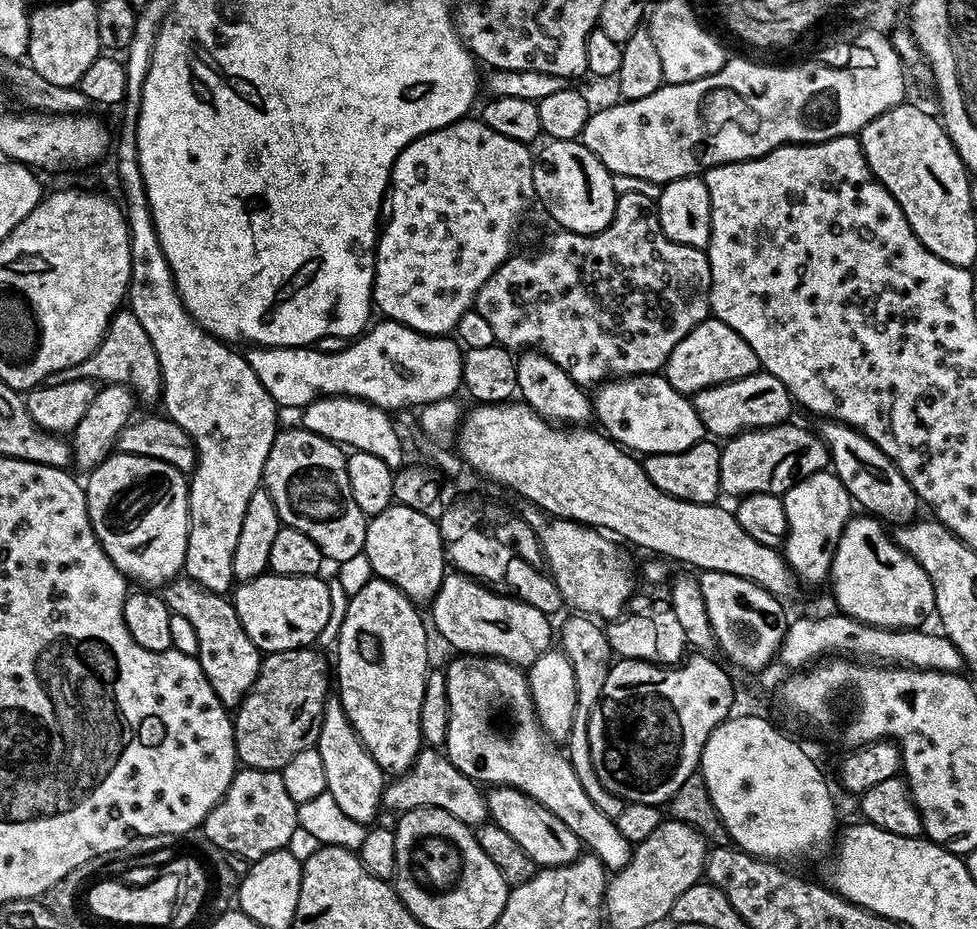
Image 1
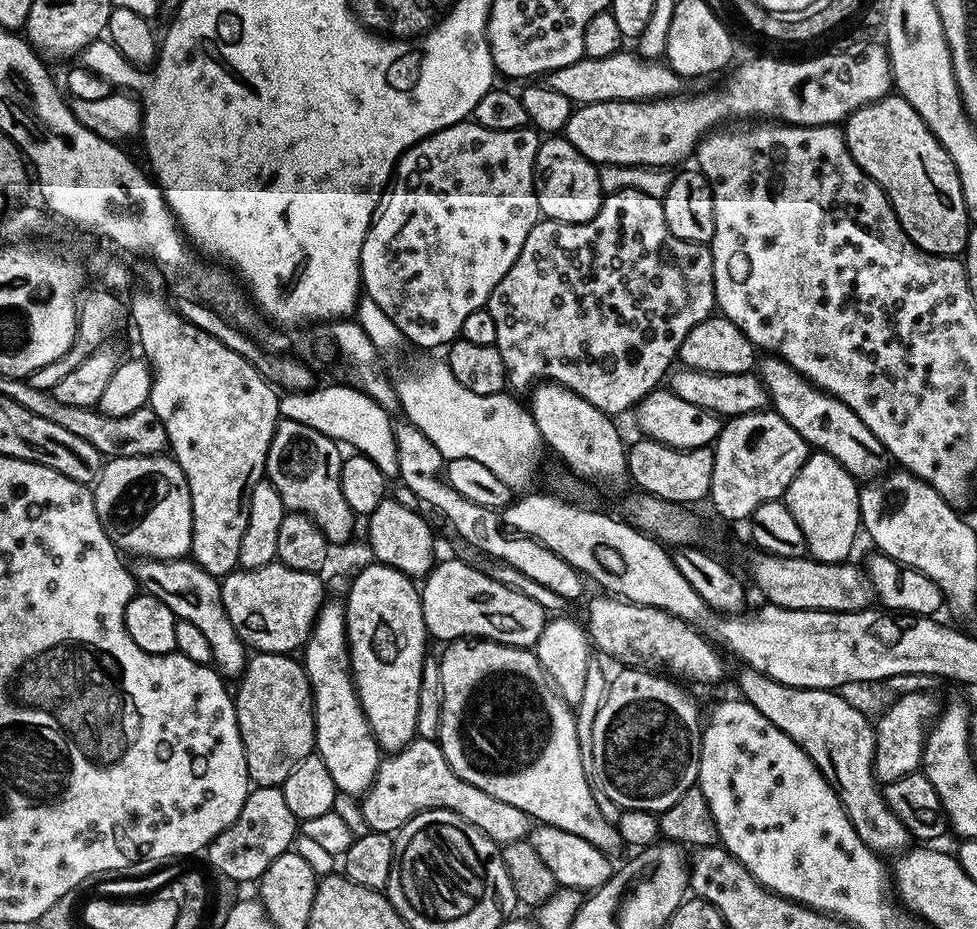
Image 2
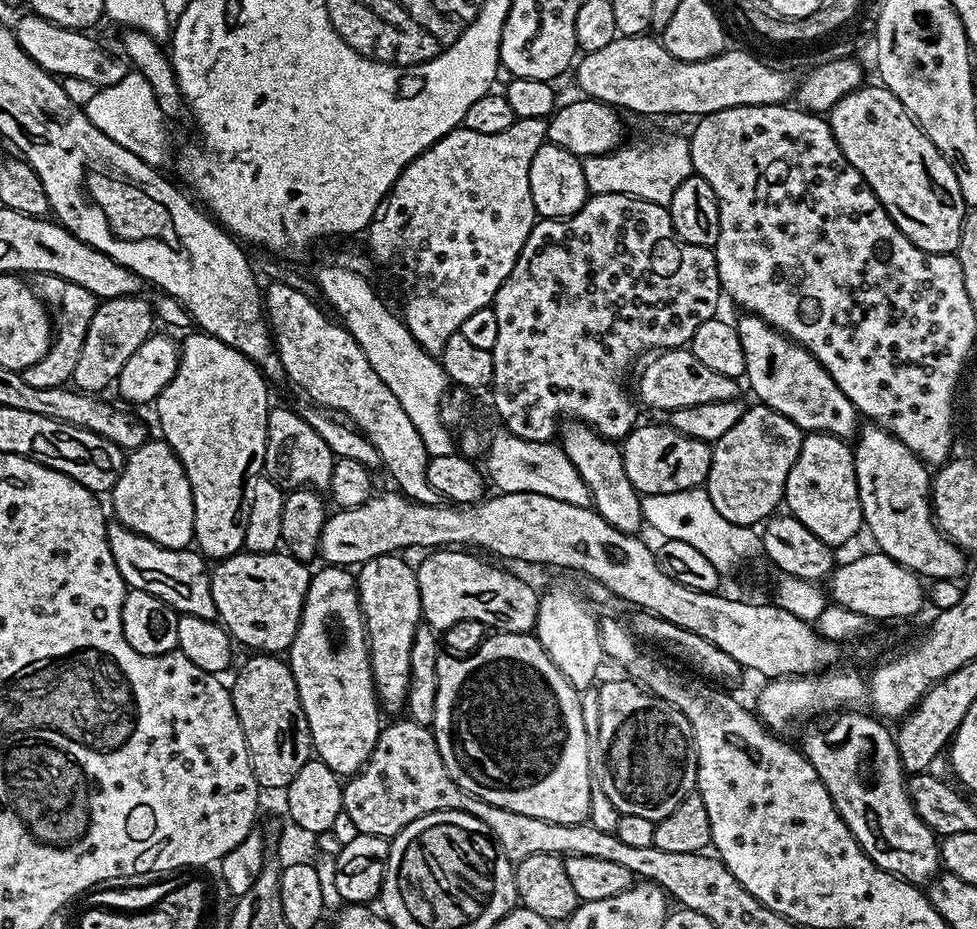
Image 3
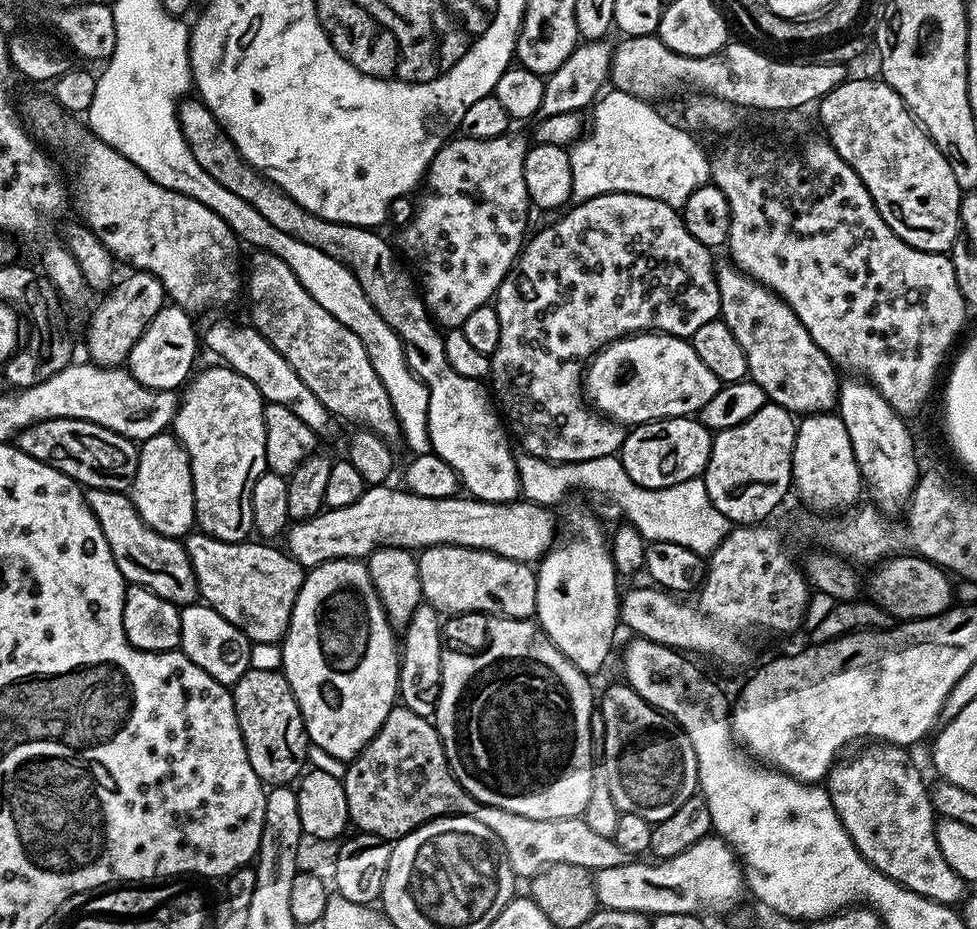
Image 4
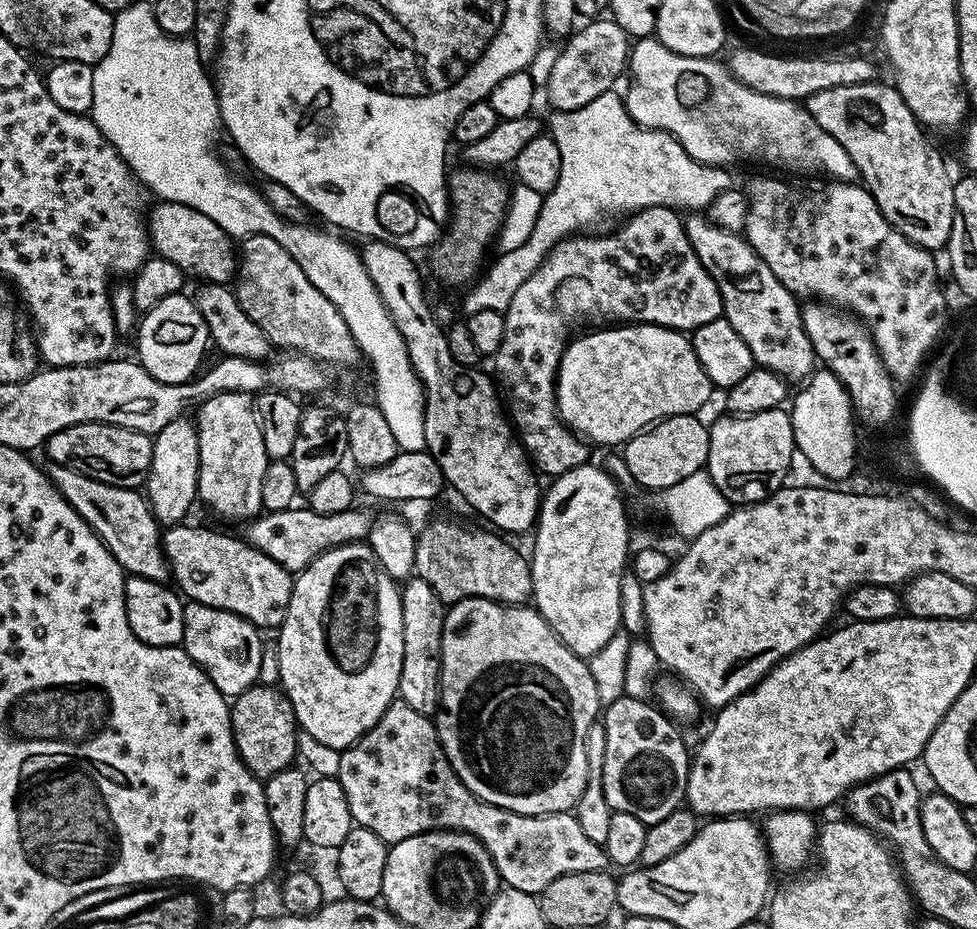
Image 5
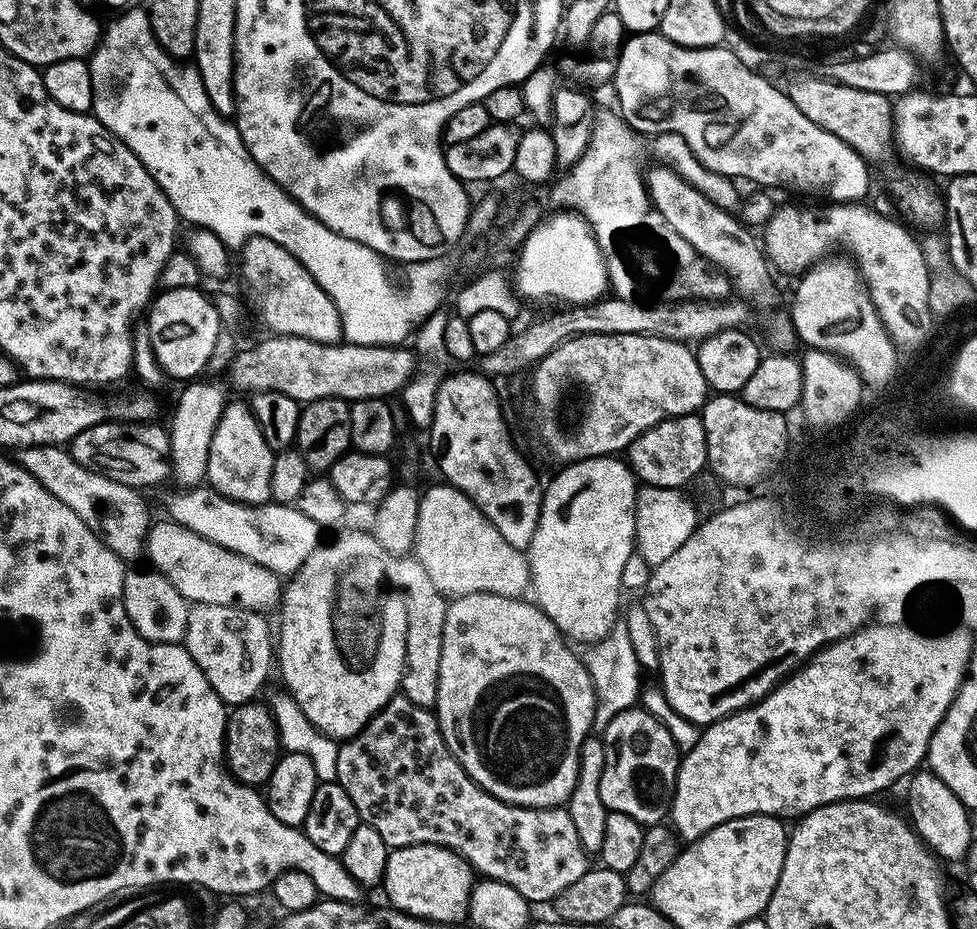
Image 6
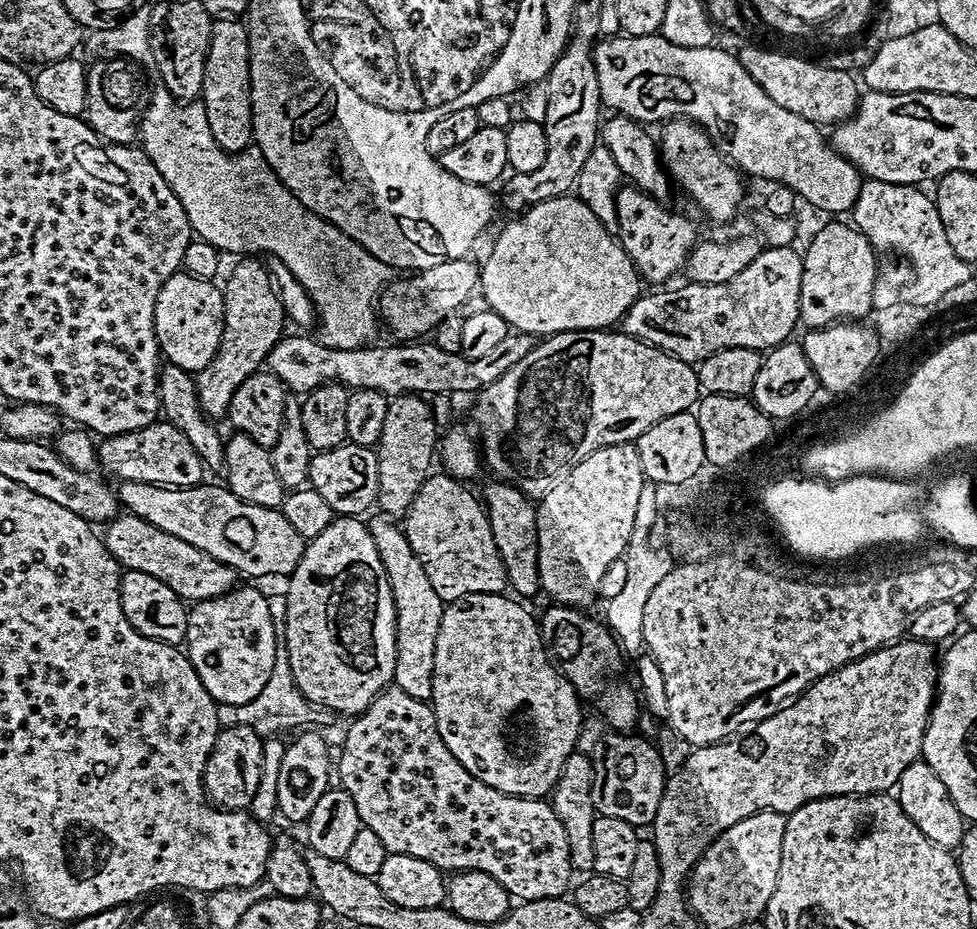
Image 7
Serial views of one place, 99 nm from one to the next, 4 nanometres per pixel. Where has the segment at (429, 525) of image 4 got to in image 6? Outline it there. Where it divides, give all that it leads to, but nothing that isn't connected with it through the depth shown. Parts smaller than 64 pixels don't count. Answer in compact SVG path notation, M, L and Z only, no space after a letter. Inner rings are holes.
M207 486L180 488L168 496L167 519L176 524L186 526L186 530L194 530L202 538L216 542L218 546L226 546L234 554L242 554L242 558L250 558L250 562L258 562L258 566L266 566L266 570L275 572L281 578L290 578L310 558L312 551L322 543L322 529L319 524L310 522L306 514L302 514L292 504L240 504L236 500L226 498Z

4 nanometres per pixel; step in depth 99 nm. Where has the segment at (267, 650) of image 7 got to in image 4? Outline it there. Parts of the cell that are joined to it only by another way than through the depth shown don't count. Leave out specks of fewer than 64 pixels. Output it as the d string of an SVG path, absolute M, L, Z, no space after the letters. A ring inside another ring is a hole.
M193 602L185 604L180 608L180 621L182 622L182 634L180 635L179 651L190 658L210 678L214 678L218 683L231 686L242 678L251 668L251 648L248 635L238 626L226 622L222 614L218 614L213 608L208 607L203 602Z

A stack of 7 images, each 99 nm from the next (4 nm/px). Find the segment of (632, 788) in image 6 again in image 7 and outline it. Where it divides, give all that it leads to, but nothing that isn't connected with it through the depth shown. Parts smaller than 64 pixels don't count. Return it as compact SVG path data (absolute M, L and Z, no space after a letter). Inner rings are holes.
M632 734L604 736L604 765L599 765L598 775L594 778L592 797L599 815L622 818L622 822L630 822L634 826L648 826L658 814L658 802L662 802L666 769L655 743L651 744L644 736L628 735Z

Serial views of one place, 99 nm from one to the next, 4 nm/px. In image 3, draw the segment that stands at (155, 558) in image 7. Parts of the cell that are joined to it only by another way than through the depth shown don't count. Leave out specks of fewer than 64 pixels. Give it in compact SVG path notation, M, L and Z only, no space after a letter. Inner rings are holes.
M245 550L234 553L230 558L219 561L211 569L212 597L219 623L228 630L237 645L245 644L257 653L280 654L291 648L292 639L300 625L300 615L304 609L304 599L312 581L313 573L309 565L298 561L287 551L252 553Z

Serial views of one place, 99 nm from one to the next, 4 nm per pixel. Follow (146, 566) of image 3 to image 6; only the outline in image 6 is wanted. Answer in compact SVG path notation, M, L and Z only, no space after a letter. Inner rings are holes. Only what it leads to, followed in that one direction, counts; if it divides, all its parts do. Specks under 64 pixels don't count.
M35 444L22 448L18 456L19 466L25 468L46 491L54 494L62 506L70 506L70 510L74 510L74 514L78 514L78 518L90 526L90 530L113 554L125 562L141 559L150 519L148 504L137 489L110 478L102 478L102 474L94 474L94 470L86 470L86 466L78 466L71 451L55 444Z

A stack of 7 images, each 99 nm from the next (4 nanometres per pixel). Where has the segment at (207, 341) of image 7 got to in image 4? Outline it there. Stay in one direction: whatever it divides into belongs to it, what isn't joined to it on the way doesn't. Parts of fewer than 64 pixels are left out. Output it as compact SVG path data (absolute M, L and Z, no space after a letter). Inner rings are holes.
M165 306L146 326L145 332L129 351L126 361L128 371L132 373L135 380L142 382L142 386L171 392L179 389L193 375L197 367L195 364L198 330L196 334L191 319L193 320L193 317L187 308Z

